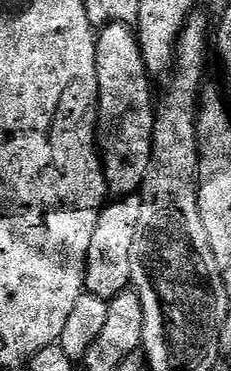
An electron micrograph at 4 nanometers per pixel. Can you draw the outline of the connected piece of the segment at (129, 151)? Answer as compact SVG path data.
M109 24L102 27L98 31L95 40L95 63L97 64L97 80L99 81L99 125L97 127L97 145L100 155L103 159L103 175L107 181L108 195L114 196L116 199L127 197L128 194L139 194L143 189L143 182L147 178L147 169L151 163L151 138L155 135L155 111L153 98L151 102L151 82L152 75L147 73L145 68L145 60L141 56L141 48L139 47L139 39L136 31L132 27L125 24Z

